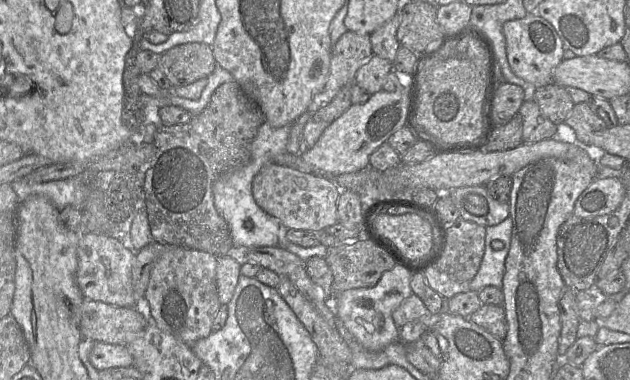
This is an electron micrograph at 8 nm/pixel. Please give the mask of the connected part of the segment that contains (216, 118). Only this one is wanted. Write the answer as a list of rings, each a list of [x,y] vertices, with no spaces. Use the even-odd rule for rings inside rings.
[[[236,81],[225,82],[218,86],[211,96],[210,102],[207,107],[198,115],[192,116],[189,122],[185,124],[161,125],[155,133],[153,144],[155,146],[155,156],[150,162],[145,174],[144,182],[144,201],[145,209],[148,215],[150,225],[150,232],[153,241],[161,244],[178,245],[189,249],[197,249],[200,251],[208,252],[217,258],[227,256],[228,251],[234,246],[231,232],[227,222],[218,213],[214,204],[213,184],[224,173],[241,167],[248,163],[250,159],[250,146],[252,141],[257,135],[259,127],[265,122],[265,116],[259,105],[250,97],[248,97]]]

